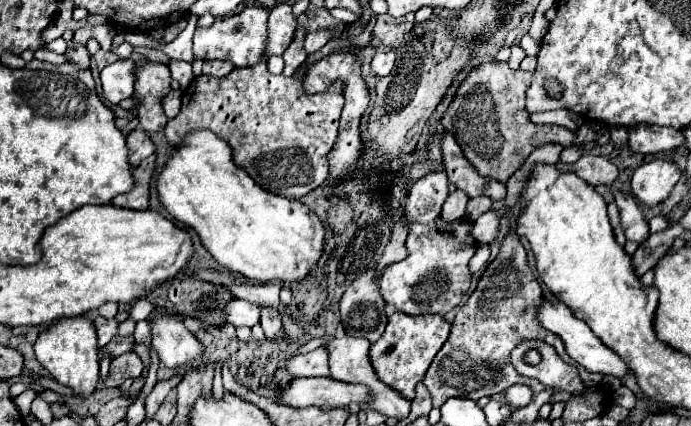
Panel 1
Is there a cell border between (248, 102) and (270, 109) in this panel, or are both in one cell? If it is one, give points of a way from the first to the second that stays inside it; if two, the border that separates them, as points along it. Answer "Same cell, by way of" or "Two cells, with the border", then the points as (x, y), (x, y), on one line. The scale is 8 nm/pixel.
Same cell, by way of (258, 110)

